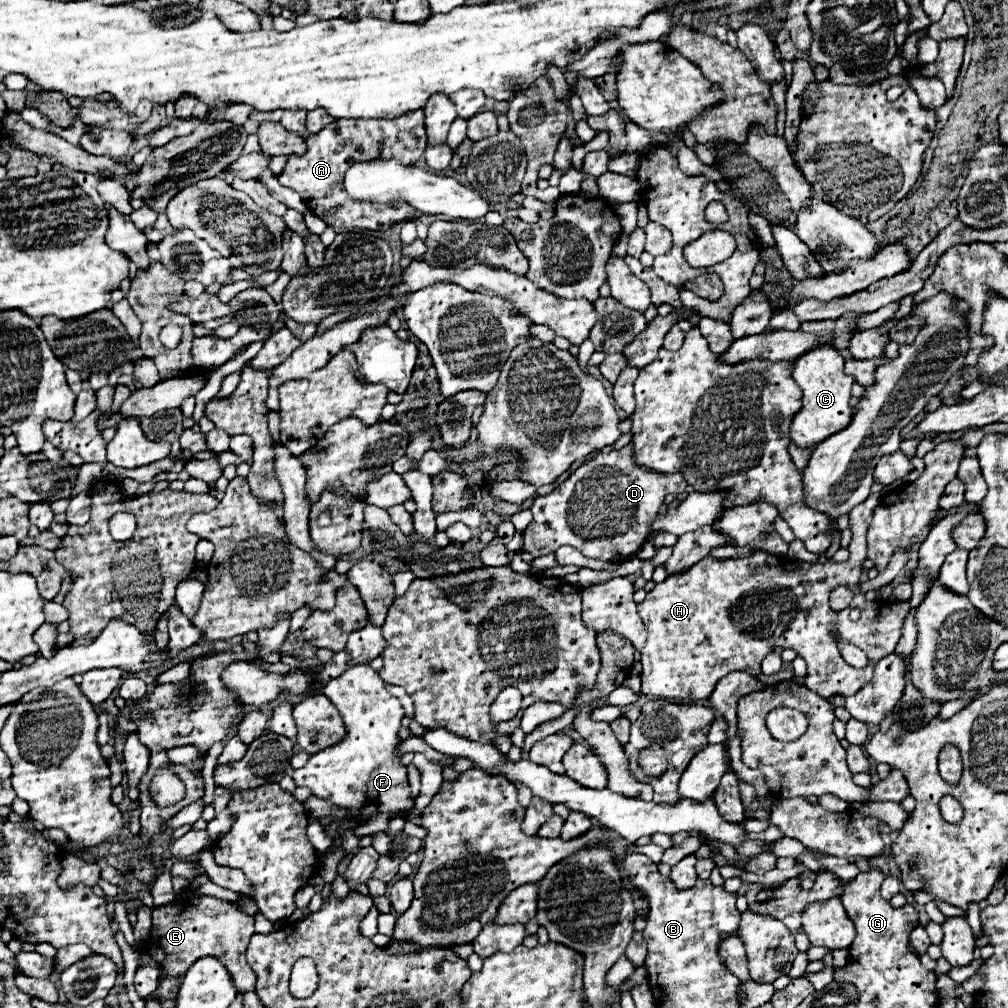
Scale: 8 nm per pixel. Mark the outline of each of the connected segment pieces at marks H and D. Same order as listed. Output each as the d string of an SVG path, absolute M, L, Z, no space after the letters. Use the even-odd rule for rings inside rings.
M872 493L868 501L856 505L852 509L850 517L850 559L846 563L796 563L790 559L782 559L770 553L760 553L760 565L758 559L712 559L704 557L688 573L676 573L676 577L666 577L662 583L658 583L652 591L648 591L646 599L638 605L638 613L648 629L648 641L642 649L642 693L648 697L658 699L708 699L714 691L716 683L730 671L750 671L756 673L760 669L762 659L774 651L774 647L782 649L794 649L807 665L806 687L818 693L820 697L828 699L832 695L854 695L860 687L864 687L874 673L876 663L892 653L898 645L902 623L906 615L910 613L908 603L868 603L862 593L854 599L858 607L862 607L862 615L858 621L852 621L848 617L848 609L834 611L828 605L828 593L840 585L858 585L860 573L862 573L862 561L866 559L866 529L872 519L872 511L880 501L880 493ZM832 627L838 629L838 637L846 643L852 643L860 647L868 655L868 667L854 669L850 667L838 649L838 641L832 635Z
M632 443L618 451L610 453L598 453L592 461L580 465L564 483L560 483L552 493L536 497L530 511L534 515L532 523L524 529L524 549L532 553L532 557L540 557L546 553L556 551L560 545L572 545L578 547L584 557L602 559L602 561L614 561L620 563L632 555L644 545L648 537L648 525L652 525L652 519L658 513L658 507L662 505L662 499L668 493L682 493L686 491L686 481L682 473L656 473L648 471L634 463Z

